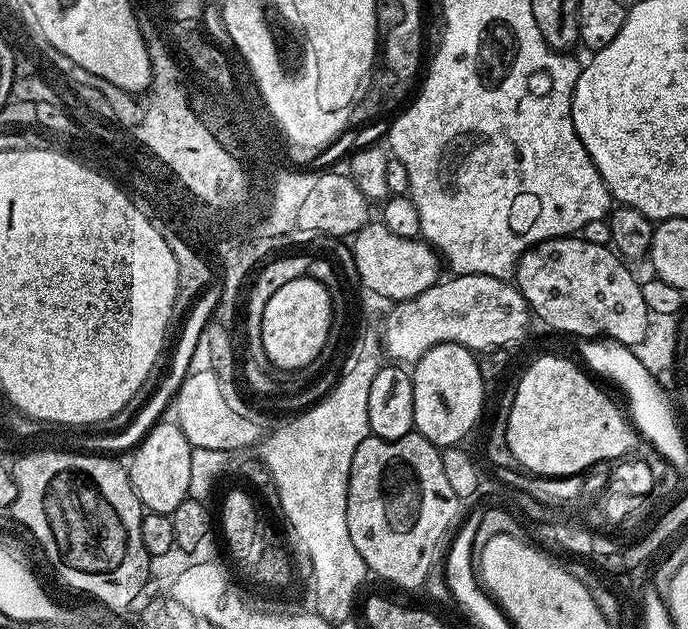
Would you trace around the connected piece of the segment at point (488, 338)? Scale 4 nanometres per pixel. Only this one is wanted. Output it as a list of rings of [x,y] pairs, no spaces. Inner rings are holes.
[[[456,274],[451,278],[441,279],[417,297],[397,303],[383,317],[382,348],[387,359],[388,356],[392,359],[389,361],[412,366],[426,350],[439,344],[461,344],[480,354],[489,349],[503,349],[523,338],[530,309],[515,283],[482,274]]]

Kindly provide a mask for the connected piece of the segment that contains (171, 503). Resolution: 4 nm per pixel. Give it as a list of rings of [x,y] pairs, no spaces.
[[[156,423],[131,453],[128,477],[136,497],[149,513],[171,514],[183,500],[189,499],[190,454],[192,443],[182,434],[179,424]]]

